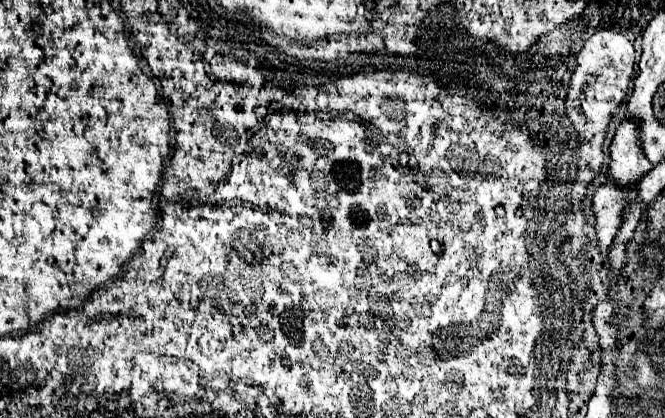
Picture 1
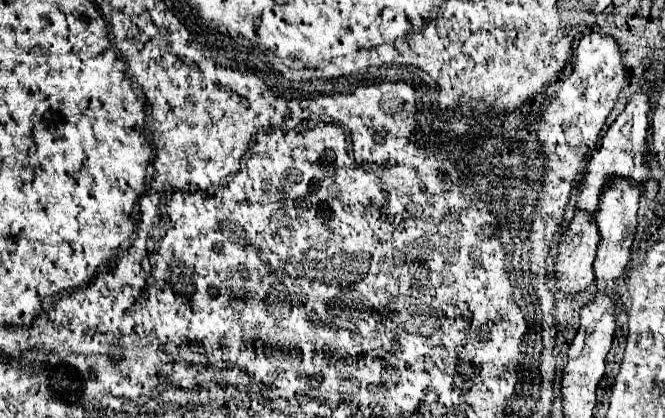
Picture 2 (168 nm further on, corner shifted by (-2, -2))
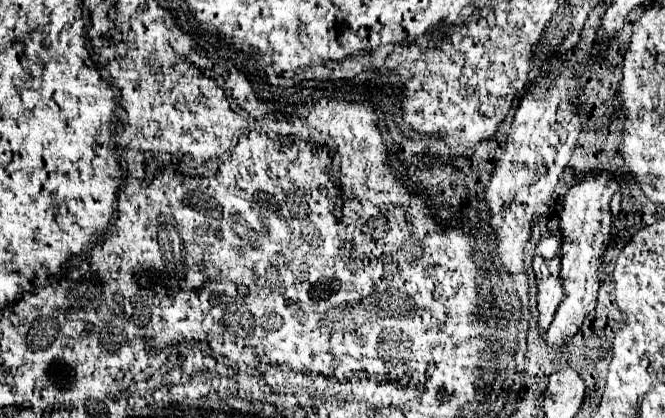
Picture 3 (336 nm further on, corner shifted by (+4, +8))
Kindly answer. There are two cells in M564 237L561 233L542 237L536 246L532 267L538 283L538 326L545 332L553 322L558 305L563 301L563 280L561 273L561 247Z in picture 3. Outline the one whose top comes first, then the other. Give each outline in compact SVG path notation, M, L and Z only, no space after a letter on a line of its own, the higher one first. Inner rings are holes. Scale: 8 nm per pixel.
M561 233L542 237L542 241L536 246L535 255L543 256L543 259L553 259L553 256L561 253L564 237Z
M559 254L553 259L543 259L543 256L536 255L533 258L532 267L538 283L538 326L540 332L545 332L564 297L560 276L562 256Z

